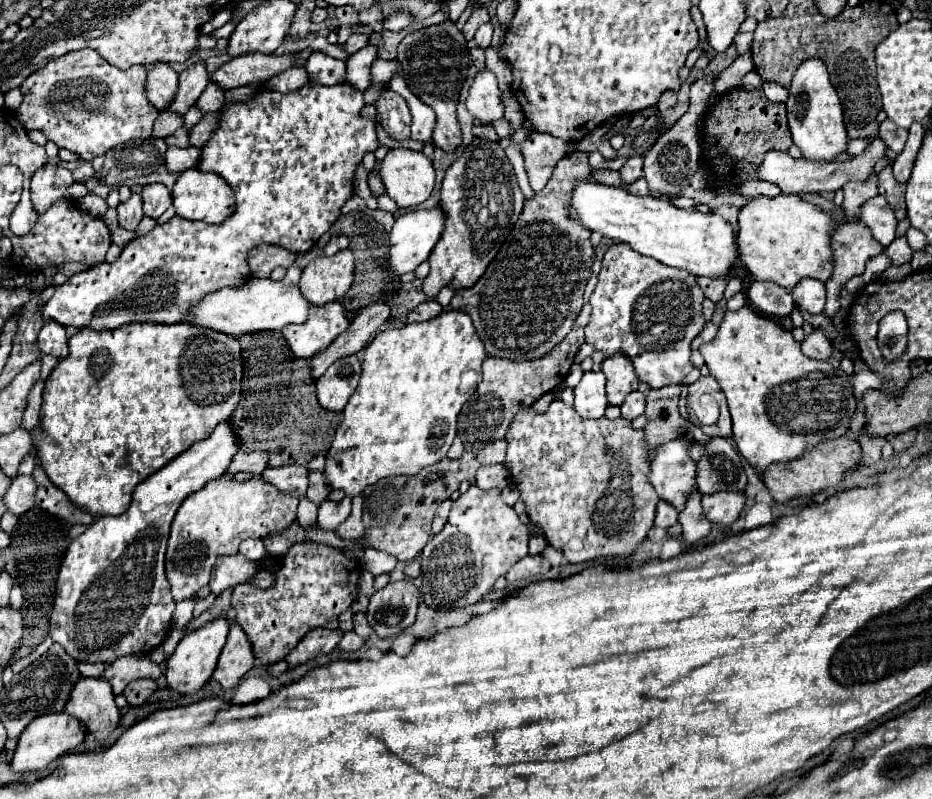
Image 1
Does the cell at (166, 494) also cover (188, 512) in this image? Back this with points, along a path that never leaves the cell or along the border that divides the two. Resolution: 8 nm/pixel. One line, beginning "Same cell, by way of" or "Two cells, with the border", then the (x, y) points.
Two cells, with the border (171, 590), (166, 576), (166, 550), (173, 519), (181, 503), (191, 493), (196, 493), (199, 489), (203, 489), (209, 481), (222, 478), (226, 474)

